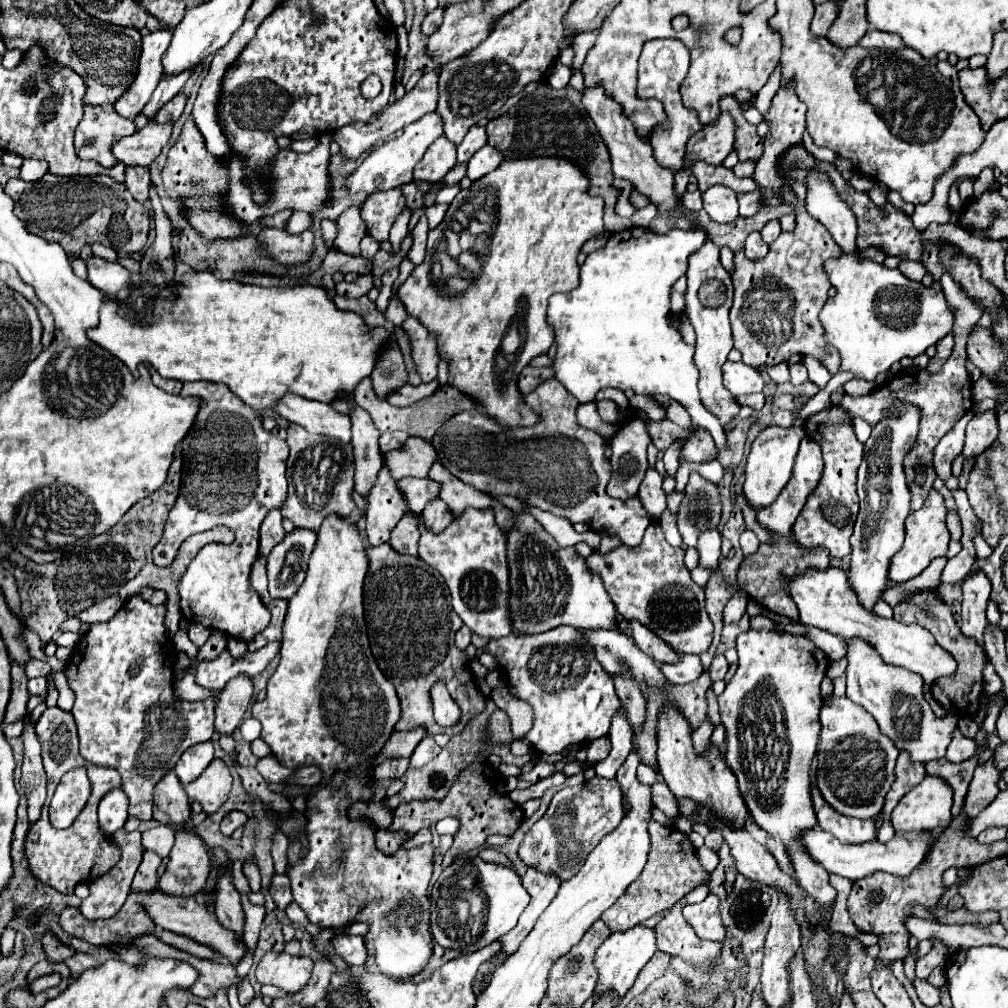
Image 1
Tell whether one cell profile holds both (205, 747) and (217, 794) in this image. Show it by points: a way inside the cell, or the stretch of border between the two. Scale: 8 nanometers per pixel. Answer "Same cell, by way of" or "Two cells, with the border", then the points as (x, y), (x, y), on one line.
Two cells, with the border (185, 785), (197, 780), (197, 777), (201, 776), (201, 773), (204, 772), (215, 758)

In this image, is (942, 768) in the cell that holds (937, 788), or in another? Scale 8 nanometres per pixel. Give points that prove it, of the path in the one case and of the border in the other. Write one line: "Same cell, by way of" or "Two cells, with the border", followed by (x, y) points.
Two cells, with the border (927, 775), (943, 778), (952, 787), (953, 806), (951, 813), (953, 817)

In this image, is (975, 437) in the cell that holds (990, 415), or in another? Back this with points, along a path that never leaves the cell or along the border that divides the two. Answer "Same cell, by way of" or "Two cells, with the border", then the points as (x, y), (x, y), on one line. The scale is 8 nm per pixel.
Same cell, by way of (983, 425)

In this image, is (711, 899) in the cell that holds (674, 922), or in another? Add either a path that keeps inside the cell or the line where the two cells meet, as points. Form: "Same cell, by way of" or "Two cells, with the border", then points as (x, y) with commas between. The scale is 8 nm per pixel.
Two cells, with the border (710, 892), (703, 902), (686, 904), (682, 908), (682, 914), (687, 923), (694, 929), (696, 936), (709, 941), (723, 941)

